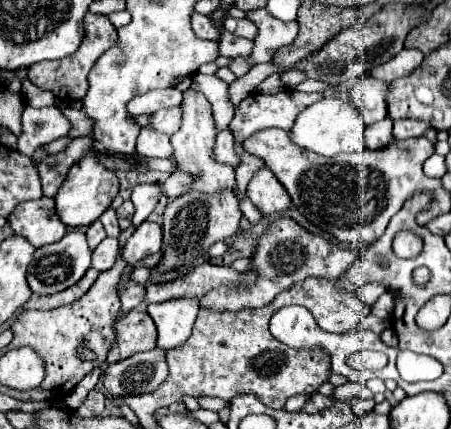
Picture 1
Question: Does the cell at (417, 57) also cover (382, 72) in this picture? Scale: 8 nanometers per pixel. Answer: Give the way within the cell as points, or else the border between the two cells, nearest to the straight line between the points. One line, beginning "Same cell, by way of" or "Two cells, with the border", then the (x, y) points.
Same cell, by way of (399, 64)

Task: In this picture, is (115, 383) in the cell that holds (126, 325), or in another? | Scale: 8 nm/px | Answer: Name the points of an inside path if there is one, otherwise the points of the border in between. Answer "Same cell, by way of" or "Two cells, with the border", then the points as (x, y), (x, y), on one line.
Two cells, with the border (109, 363), (120, 362), (120, 360), (130, 358), (130, 356), (133, 356), (138, 352), (153, 350), (156, 347)

